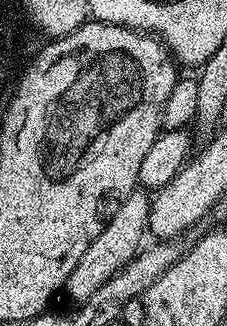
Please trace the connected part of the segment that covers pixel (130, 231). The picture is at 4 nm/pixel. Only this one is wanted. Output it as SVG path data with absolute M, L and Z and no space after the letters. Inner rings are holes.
M135 190L128 198L124 198L118 203L118 208L110 216L104 230L100 230L100 234L96 234L96 238L92 238L88 250L84 250L80 262L76 262L76 270L72 270L72 274L66 279L65 295L70 295L74 302L81 302L92 297L92 294L104 282L108 282L139 253L144 244L142 235L145 237L148 232L150 202L151 197L145 191Z

